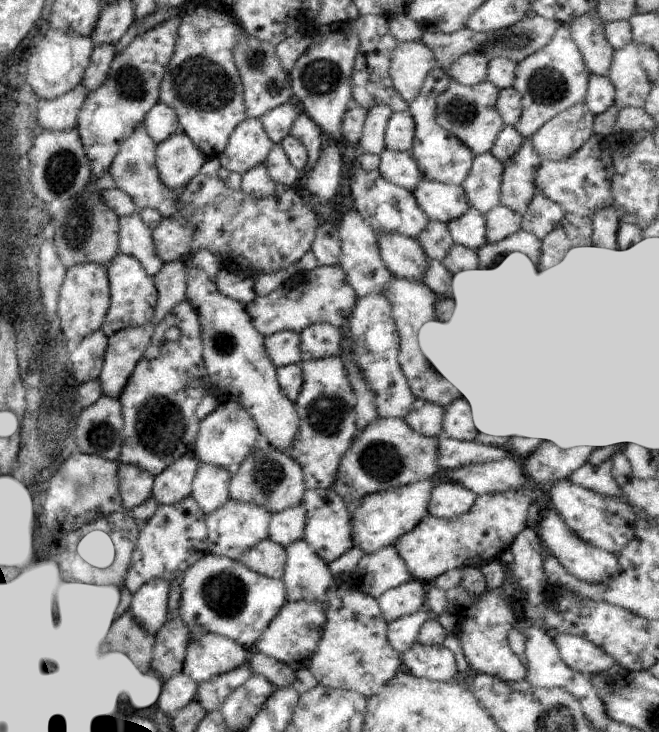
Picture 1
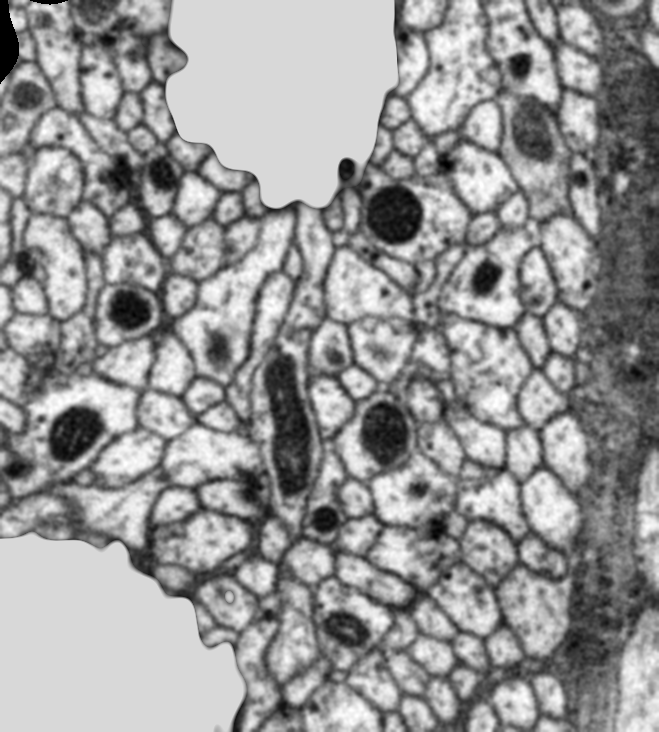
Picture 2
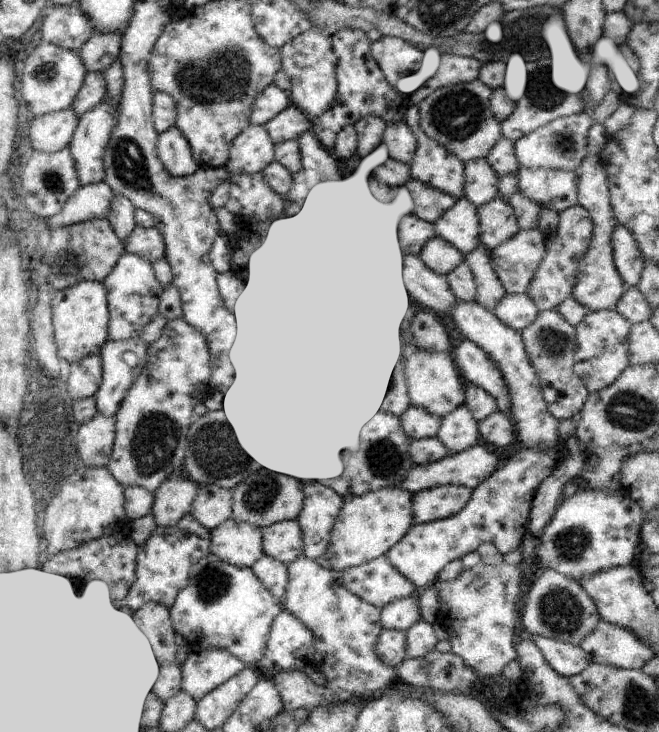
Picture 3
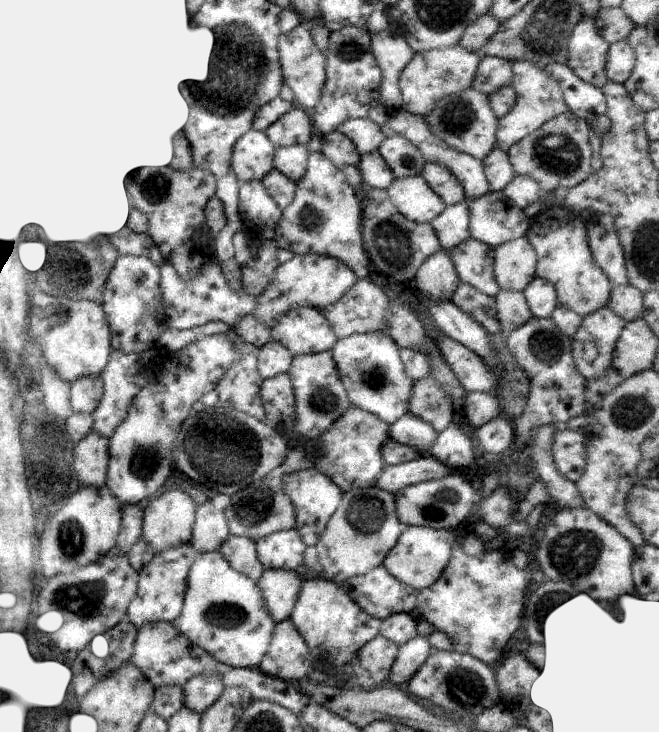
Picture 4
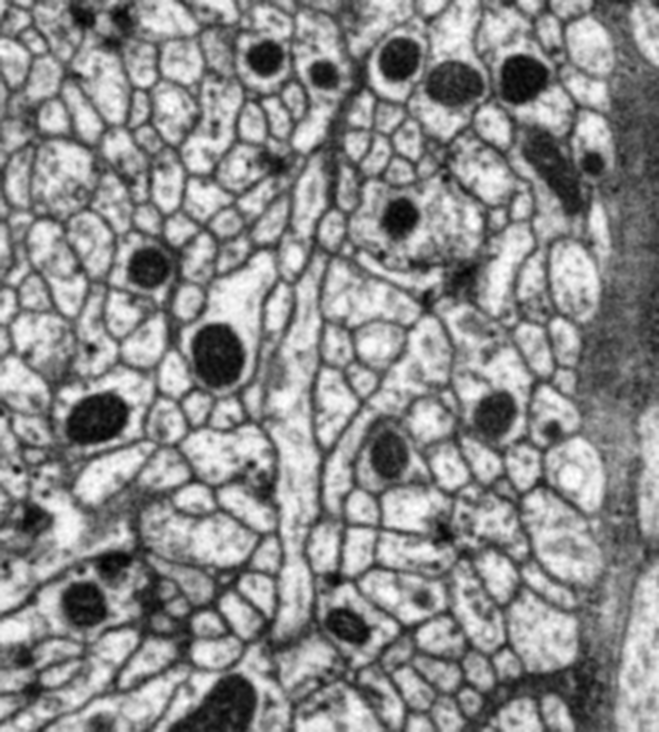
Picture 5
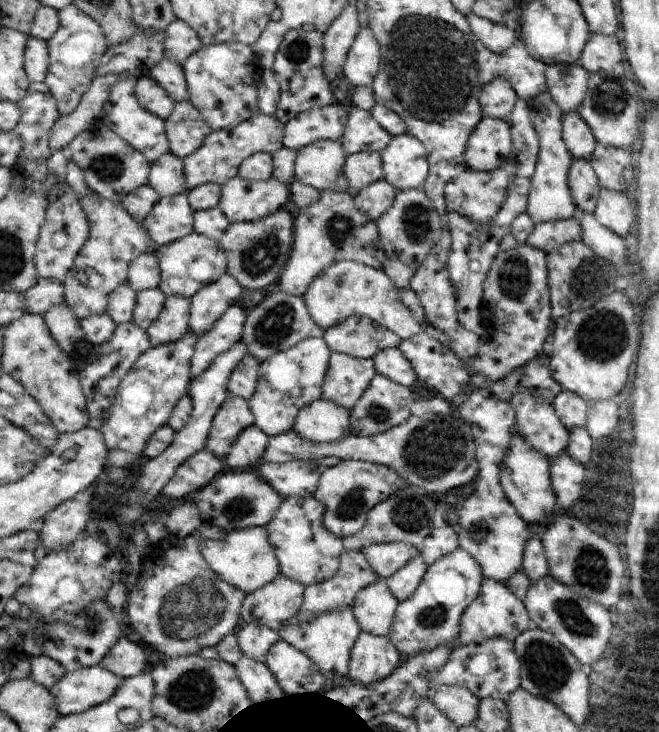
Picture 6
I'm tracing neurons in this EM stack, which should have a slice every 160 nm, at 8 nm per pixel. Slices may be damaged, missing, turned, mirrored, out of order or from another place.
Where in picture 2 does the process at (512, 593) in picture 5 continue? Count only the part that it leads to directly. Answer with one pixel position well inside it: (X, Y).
(487, 548)

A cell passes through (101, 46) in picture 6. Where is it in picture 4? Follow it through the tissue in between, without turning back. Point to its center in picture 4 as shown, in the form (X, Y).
(586, 57)

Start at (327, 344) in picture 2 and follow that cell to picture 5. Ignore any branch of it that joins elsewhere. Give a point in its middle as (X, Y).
(337, 346)

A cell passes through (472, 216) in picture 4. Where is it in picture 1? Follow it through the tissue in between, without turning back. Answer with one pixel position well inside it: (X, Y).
(500, 222)

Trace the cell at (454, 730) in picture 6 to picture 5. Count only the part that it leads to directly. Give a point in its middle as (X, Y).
(446, 676)

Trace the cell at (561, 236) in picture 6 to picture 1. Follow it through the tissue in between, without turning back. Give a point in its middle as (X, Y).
(252, 238)

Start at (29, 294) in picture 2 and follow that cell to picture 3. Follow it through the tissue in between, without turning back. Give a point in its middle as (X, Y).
(597, 287)

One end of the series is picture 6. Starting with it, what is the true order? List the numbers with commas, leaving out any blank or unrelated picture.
6, 4, 3, 1, 5, 2

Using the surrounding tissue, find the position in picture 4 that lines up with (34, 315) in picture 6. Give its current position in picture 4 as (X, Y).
(624, 315)

